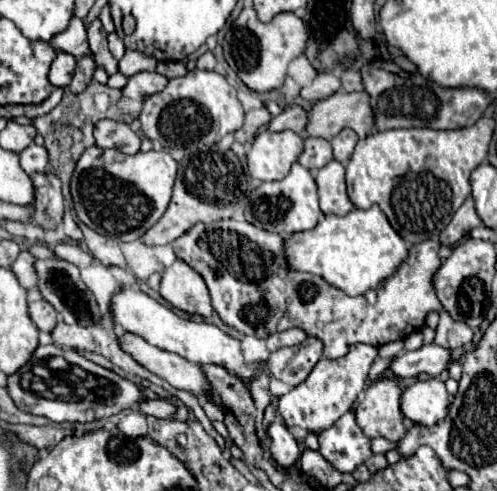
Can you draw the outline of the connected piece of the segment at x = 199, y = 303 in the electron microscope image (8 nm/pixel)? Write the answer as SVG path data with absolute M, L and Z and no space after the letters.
M175 260L165 270L161 278L161 296L183 312L199 314L199 316L213 314L209 290L203 278L183 260Z

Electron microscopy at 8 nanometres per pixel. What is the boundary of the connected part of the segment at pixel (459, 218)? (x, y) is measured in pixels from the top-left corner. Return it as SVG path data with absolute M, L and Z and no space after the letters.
M469 196L463 206L455 212L453 220L447 224L447 228L441 232L441 244L445 246L455 246L457 242L461 242L473 228L481 226L481 218L475 212L475 204L473 198Z

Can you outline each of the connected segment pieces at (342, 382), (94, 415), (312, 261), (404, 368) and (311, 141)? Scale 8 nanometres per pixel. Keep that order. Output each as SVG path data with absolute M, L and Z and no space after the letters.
M355 344L347 356L341 360L329 360L321 358L305 382L295 386L291 392L279 398L277 408L281 418L285 420L287 428L301 428L307 432L321 432L329 428L337 418L341 418L351 404L357 400L359 392L365 386L365 378L369 374L369 368L377 356L377 348L369 344Z
M55 344L39 348L33 358L7 380L11 400L23 412L45 416L53 422L91 422L133 408L141 400L135 384L119 374L97 366L75 350L63 350Z
M377 206L369 210L353 208L353 212L345 216L325 216L313 230L295 232L285 240L285 266L289 270L317 274L349 296L377 288L405 258L405 240L391 228L387 216Z
M423 344L419 350L411 350L403 356L393 358L389 368L399 378L417 376L421 372L427 372L429 376L439 376L449 362L451 352L447 348L441 348L437 344Z
M305 138L305 150L299 156L299 162L315 172L319 168L323 168L329 160L333 160L333 152L331 152L331 144L323 138Z

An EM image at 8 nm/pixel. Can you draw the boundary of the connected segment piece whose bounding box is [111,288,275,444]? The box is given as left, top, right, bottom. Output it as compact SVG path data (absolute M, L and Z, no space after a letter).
M121 288L117 294L113 294L111 316L113 316L113 322L117 326L121 326L125 332L133 332L133 334L145 338L151 346L157 346L157 348L167 350L167 352L175 352L175 354L179 354L185 360L195 362L195 364L223 364L229 374L235 374L239 378L253 378L249 388L251 388L251 396L253 396L255 406L257 406L255 423L257 436L260 444L263 443L263 410L265 410L265 406L269 406L275 400L273 394L269 392L269 372L265 370L263 364L255 366L255 364L249 364L243 360L239 340L227 336L225 332L221 332L213 324L193 322L193 320L177 316L173 310L165 308L163 304L159 304L157 300L153 300L151 296L143 294L141 290L135 290L135 288Z

